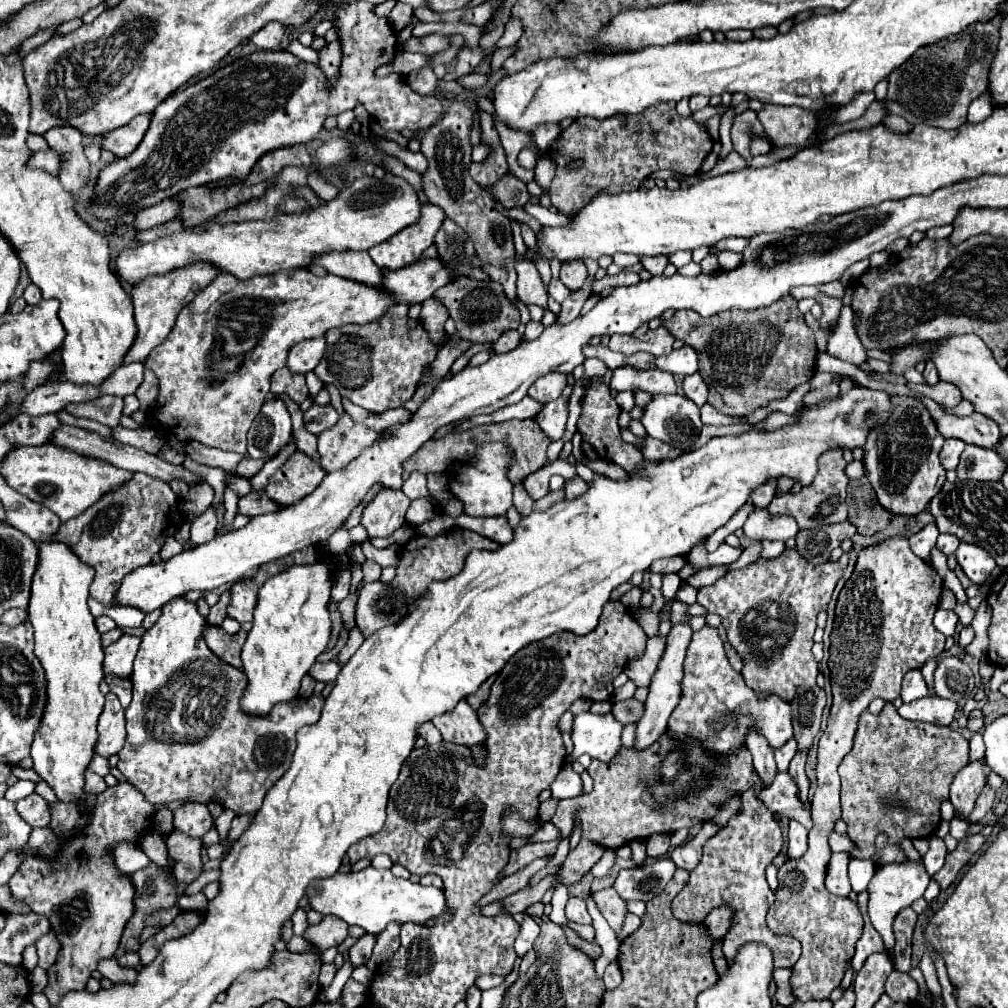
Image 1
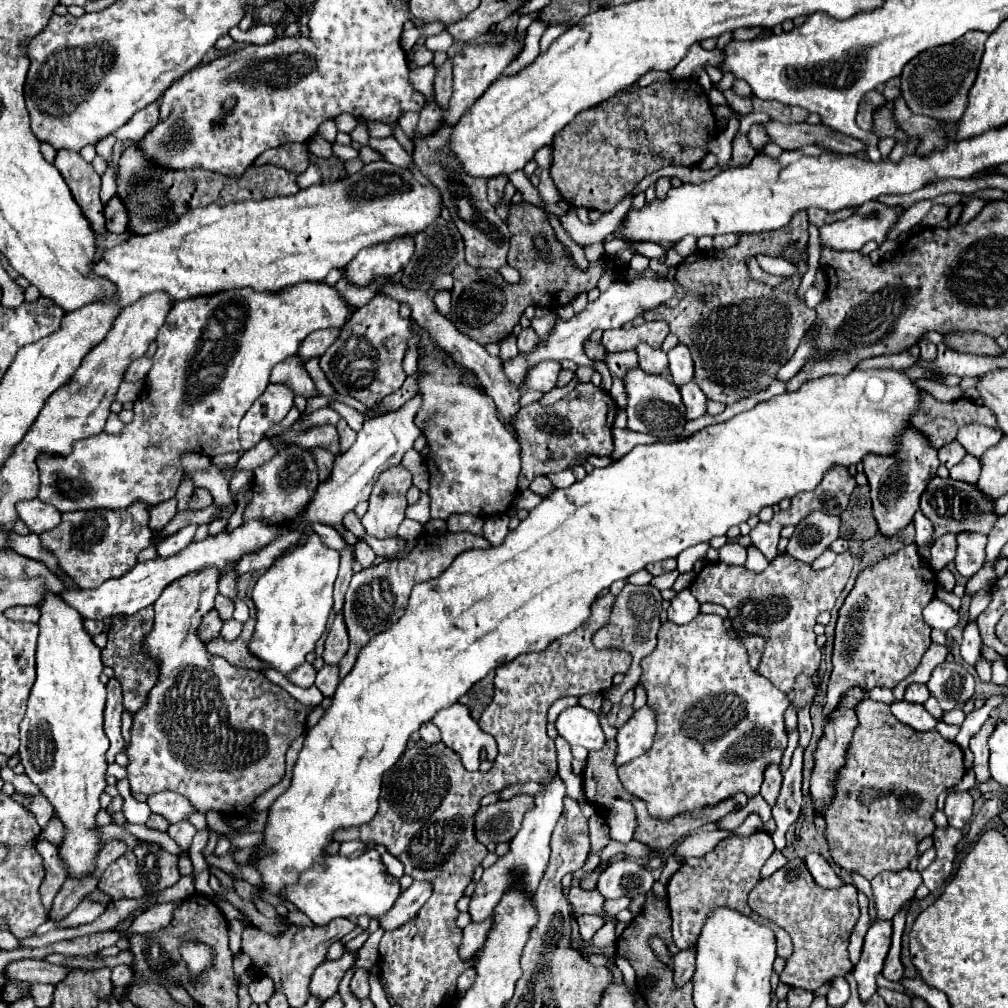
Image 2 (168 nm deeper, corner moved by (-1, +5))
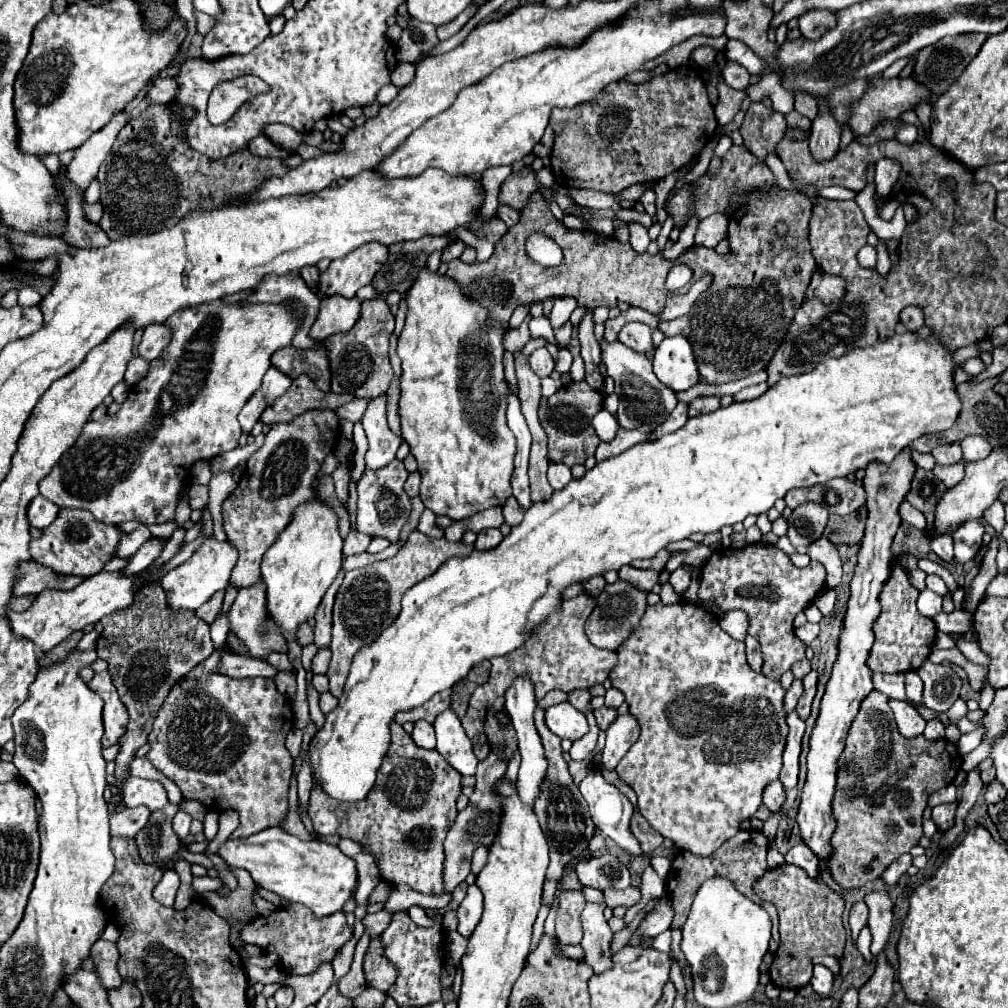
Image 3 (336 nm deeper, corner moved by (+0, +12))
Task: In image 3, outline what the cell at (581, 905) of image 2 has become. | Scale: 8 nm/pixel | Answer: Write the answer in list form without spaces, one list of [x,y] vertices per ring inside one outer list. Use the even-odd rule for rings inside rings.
[[[563,891],[561,907],[557,913],[557,937],[563,945],[579,945],[583,930],[580,915],[585,907],[585,895],[581,891]]]

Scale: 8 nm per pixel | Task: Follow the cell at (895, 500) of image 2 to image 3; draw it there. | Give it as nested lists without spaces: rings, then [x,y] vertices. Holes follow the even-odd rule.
[[[909,447],[909,449],[903,449],[891,465],[881,465],[879,461],[867,465],[867,473],[863,479],[863,487],[867,493],[867,509],[869,509],[867,529],[865,529],[865,537],[861,539],[859,563],[855,567],[855,575],[851,581],[851,599],[847,603],[843,631],[839,637],[839,657],[833,665],[831,679],[827,681],[827,689],[819,707],[819,717],[809,739],[807,781],[801,791],[801,805],[797,813],[801,837],[809,845],[809,849],[821,859],[821,869],[825,867],[825,861],[831,853],[829,839],[835,831],[831,801],[835,797],[835,785],[837,785],[837,767],[839,767],[837,757],[841,757],[843,753],[847,729],[851,727],[851,721],[857,717],[861,701],[867,697],[867,693],[873,691],[871,671],[865,663],[869,649],[873,645],[871,625],[881,613],[881,605],[877,597],[891,573],[891,563],[893,563],[891,541],[901,525],[899,505],[911,491],[911,477],[915,475],[915,469],[917,465],[911,459],[911,447]]]

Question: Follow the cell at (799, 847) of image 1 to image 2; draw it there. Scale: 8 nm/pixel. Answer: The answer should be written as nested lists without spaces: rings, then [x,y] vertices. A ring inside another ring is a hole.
[[[798,746],[792,754],[790,768],[784,772],[782,790],[776,806],[772,808],[772,816],[776,822],[796,822],[802,804],[802,746]]]

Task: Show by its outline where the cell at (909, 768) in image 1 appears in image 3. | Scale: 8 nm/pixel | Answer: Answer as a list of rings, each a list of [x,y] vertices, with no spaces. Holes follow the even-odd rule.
[[[871,691],[859,709],[859,715],[855,717],[847,741],[845,751],[839,757],[839,773],[837,773],[837,791],[833,799],[833,815],[837,819],[837,829],[831,837],[831,857],[829,857],[829,869],[837,883],[841,883],[845,889],[863,887],[869,881],[875,881],[897,857],[903,853],[909,853],[911,847],[915,847],[923,835],[923,811],[927,807],[927,797],[949,785],[957,771],[961,769],[961,755],[957,747],[945,739],[929,741],[923,735],[905,739],[895,725],[891,707],[887,703],[889,699],[879,693]]]

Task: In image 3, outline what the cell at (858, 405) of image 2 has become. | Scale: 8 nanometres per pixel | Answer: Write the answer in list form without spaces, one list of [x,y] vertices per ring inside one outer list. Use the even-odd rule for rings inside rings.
[[[905,333],[905,335],[893,335],[887,341],[877,341],[873,347],[857,347],[853,353],[847,353],[839,359],[827,359],[823,363],[819,363],[813,371],[803,373],[803,375],[793,375],[793,377],[783,377],[777,385],[769,387],[769,391],[753,401],[743,401],[743,403],[731,403],[729,407],[719,407],[717,411],[709,413],[709,415],[697,415],[691,417],[681,429],[677,429],[675,433],[667,433],[667,437],[659,437],[655,441],[643,441],[637,443],[633,447],[629,447],[627,451],[623,451],[621,455],[613,455],[601,463],[597,463],[591,471],[587,471],[581,479],[571,479],[567,483],[567,487],[553,491],[551,499],[541,501],[541,503],[533,503],[531,509],[527,509],[525,519],[515,525],[511,529],[511,533],[493,549],[487,551],[473,551],[469,557],[459,557],[459,559],[449,559],[445,561],[437,573],[433,573],[431,577],[415,583],[411,589],[407,589],[407,593],[403,595],[401,601],[401,613],[395,619],[395,623],[391,627],[387,627],[371,645],[365,645],[363,649],[359,649],[359,653],[353,657],[351,663],[351,673],[347,677],[343,695],[339,697],[339,705],[325,715],[325,725],[317,731],[317,735],[311,741],[309,747],[309,767],[311,767],[311,775],[313,779],[319,783],[319,787],[333,799],[337,801],[347,801],[347,803],[355,803],[355,801],[363,801],[367,799],[367,793],[371,791],[371,787],[375,785],[375,775],[377,769],[391,745],[391,721],[395,721],[395,715],[399,711],[409,711],[415,709],[419,705],[423,705],[425,701],[429,701],[435,693],[451,689],[457,681],[461,681],[463,677],[467,677],[469,669],[473,669],[477,663],[491,659],[491,657],[499,657],[499,655],[507,655],[511,651],[515,651],[517,647],[521,647],[525,641],[529,641],[535,633],[535,629],[539,625],[543,625],[543,621],[547,621],[551,615],[561,611],[561,603],[563,603],[563,591],[573,585],[573,583],[583,583],[595,575],[603,575],[607,571],[619,571],[623,565],[629,565],[635,559],[651,559],[655,557],[657,551],[665,549],[669,543],[681,541],[691,537],[693,533],[713,533],[713,531],[721,531],[721,527],[725,525],[735,525],[739,521],[743,521],[747,515],[759,515],[765,513],[773,507],[773,503],[781,497],[785,497],[785,493],[789,489],[795,487],[811,487],[811,485],[819,485],[819,483],[827,483],[833,477],[847,477],[849,473],[855,473],[857,469],[865,469],[871,461],[881,461],[881,463],[891,463],[897,453],[901,449],[905,449],[907,445],[911,445],[917,437],[925,435],[925,433],[941,433],[945,429],[949,429],[957,415],[959,415],[959,397],[955,393],[955,383],[953,383],[953,369],[957,365],[951,359],[951,353],[947,349],[941,347],[941,343],[935,337],[929,339],[921,339],[919,335],[913,333]]]

